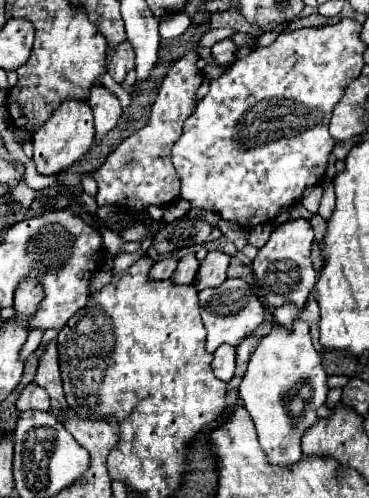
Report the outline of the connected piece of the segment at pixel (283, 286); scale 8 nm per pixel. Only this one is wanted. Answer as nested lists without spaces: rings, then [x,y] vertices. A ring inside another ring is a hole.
[[[306,219],[286,221],[284,225],[272,231],[266,245],[258,251],[256,259],[252,261],[252,269],[256,275],[256,287],[268,289],[266,301],[272,309],[282,307],[284,303],[294,303],[296,307],[304,307],[316,283],[316,271],[312,269],[312,263],[310,263],[312,241],[314,241],[314,233]]]

